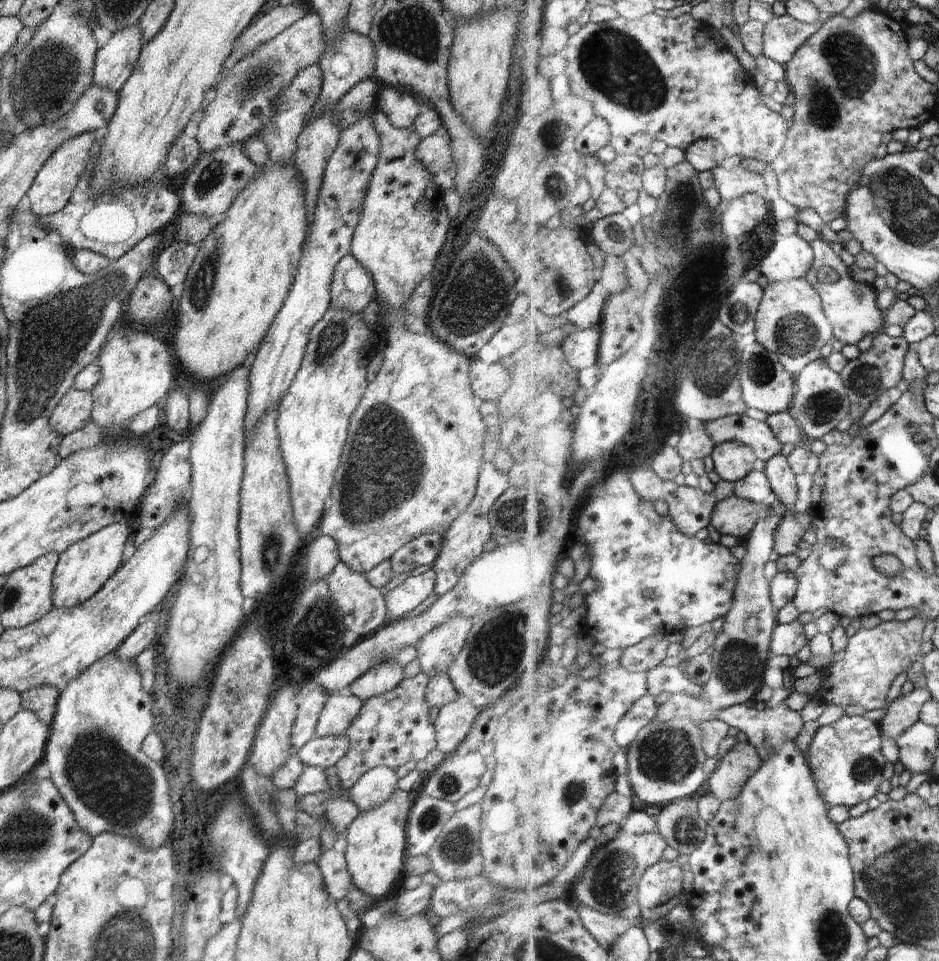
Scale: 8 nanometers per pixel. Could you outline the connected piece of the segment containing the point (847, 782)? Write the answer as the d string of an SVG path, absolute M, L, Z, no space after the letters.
M844 715L835 723L824 725L815 736L807 754L819 783L820 792L830 806L852 808L868 803L880 792L884 782L884 768L888 764L882 750L882 730L864 715Z

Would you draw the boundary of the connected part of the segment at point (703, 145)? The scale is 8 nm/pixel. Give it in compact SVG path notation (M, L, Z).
M700 139L687 148L687 160L699 171L713 171L729 157L727 148L716 139Z

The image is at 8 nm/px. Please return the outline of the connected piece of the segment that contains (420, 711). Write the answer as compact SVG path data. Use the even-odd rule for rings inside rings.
M419 673L412 678L404 678L396 688L383 695L367 700L361 708L359 715L352 721L352 724L346 729L345 735L349 740L348 750L344 756L335 764L336 772L338 773L339 789L350 790L356 781L365 772L368 772L372 767L385 766L396 770L402 764L414 760L414 762L422 762L437 748L435 741L435 726L430 722L430 706L425 699L427 693L427 684L429 676L424 673Z

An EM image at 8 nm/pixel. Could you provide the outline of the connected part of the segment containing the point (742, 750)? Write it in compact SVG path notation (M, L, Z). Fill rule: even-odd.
M743 738L719 759L706 790L722 801L738 799L751 778L763 767L763 762L759 748Z

